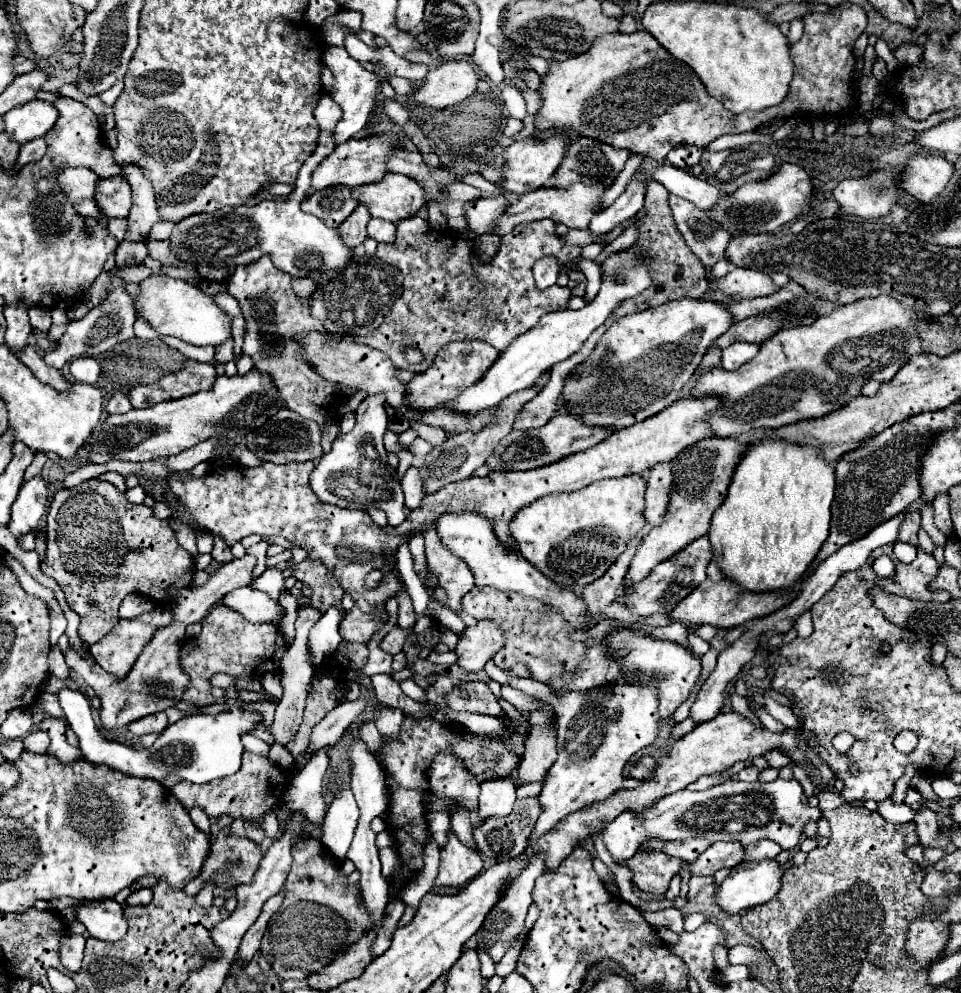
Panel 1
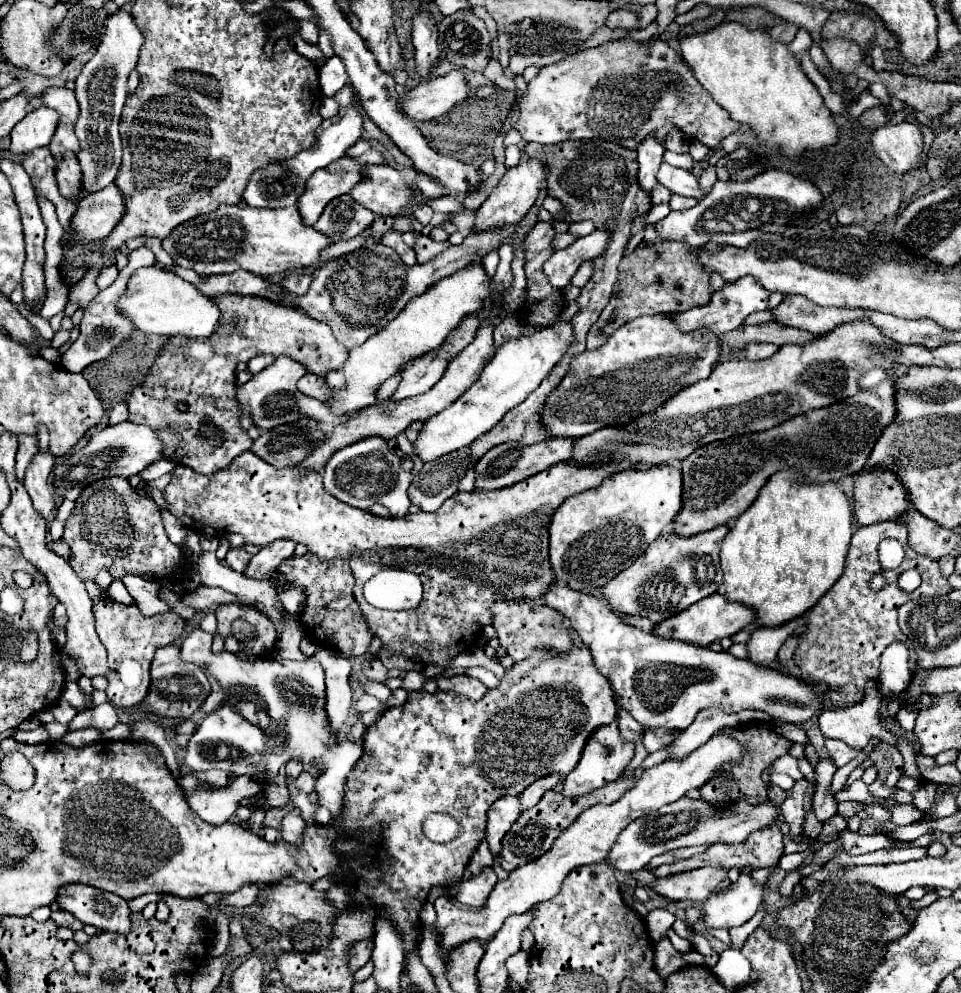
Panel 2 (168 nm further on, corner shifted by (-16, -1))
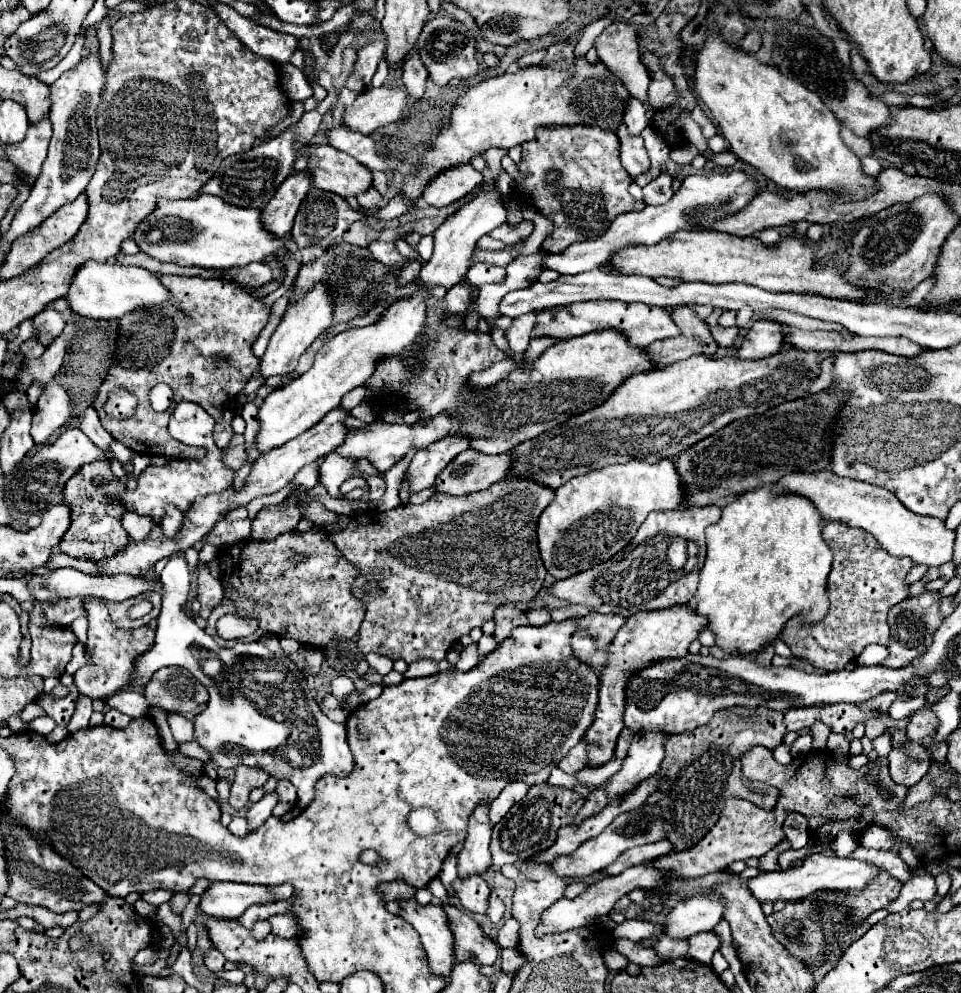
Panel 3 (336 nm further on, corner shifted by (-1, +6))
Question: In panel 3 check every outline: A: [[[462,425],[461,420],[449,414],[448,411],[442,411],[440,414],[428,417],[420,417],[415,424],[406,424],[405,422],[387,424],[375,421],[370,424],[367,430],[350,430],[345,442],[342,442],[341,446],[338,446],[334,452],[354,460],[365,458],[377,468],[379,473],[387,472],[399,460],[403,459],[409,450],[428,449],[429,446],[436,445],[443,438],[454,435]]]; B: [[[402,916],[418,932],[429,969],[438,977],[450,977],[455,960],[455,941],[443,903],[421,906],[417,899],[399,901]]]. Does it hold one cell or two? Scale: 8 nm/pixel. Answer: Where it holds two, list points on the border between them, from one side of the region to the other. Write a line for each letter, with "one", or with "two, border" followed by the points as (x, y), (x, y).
A: one
B: one

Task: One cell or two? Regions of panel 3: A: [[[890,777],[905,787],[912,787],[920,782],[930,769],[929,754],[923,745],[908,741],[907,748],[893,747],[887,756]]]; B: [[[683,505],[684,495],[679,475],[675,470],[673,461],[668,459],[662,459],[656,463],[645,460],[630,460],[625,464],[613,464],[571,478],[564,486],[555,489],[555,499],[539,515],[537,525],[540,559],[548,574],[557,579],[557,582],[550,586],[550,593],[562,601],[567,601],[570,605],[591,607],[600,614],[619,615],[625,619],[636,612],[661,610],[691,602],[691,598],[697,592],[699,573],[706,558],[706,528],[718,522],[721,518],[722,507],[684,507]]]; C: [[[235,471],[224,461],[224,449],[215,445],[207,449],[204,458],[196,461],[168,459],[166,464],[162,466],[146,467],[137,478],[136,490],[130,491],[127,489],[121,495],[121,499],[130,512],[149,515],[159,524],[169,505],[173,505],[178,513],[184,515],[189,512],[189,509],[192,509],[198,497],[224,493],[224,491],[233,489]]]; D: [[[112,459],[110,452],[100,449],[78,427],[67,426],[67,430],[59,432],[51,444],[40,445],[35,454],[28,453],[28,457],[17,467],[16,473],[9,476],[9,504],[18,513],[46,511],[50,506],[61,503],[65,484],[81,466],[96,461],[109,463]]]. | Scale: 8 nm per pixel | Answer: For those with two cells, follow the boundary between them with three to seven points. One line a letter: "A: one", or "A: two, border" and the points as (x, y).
A: one
B: two, border (682, 506), (672, 510), (653, 510), (636, 529), (628, 543), (609, 559), (557, 580)
C: one
D: one

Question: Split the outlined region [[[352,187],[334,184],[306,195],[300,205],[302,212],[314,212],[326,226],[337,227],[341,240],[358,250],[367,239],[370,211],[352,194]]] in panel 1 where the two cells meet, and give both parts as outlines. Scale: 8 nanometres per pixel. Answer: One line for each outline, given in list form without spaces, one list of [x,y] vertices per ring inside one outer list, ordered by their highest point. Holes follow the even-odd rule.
[[[342,184],[322,188],[313,194],[306,195],[300,208],[302,212],[314,212],[326,226],[340,226],[359,204],[352,190],[352,187]]]
[[[359,203],[354,212],[346,218],[346,221],[337,226],[341,240],[355,250],[362,248],[362,244],[367,239],[367,225],[371,218],[368,208],[363,203]]]

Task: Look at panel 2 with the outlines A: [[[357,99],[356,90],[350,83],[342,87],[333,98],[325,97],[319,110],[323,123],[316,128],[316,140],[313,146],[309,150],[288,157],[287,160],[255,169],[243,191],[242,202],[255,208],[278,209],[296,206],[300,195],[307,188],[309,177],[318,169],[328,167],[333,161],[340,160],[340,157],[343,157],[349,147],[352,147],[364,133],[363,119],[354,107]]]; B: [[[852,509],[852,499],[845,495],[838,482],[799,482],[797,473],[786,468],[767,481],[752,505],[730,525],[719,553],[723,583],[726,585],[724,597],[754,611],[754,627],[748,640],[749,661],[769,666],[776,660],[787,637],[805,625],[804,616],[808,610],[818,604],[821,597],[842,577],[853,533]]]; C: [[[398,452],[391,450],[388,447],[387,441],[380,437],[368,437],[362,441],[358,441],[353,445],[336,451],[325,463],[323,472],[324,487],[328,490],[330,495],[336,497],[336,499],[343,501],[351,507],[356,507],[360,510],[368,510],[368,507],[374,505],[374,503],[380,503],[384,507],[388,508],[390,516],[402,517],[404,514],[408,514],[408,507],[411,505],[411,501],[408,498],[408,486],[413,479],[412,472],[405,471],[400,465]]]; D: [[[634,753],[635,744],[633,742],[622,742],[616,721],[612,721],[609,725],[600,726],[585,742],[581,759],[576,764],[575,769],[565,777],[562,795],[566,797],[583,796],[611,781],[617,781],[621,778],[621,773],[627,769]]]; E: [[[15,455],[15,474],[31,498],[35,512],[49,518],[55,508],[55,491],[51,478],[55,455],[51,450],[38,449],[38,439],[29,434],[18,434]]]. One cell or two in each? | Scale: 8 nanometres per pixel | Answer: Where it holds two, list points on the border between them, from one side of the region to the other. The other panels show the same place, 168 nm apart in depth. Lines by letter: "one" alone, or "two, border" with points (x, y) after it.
A: two, border (333, 97), (337, 104), (337, 113), (333, 118), (323, 120)
B: two, border (804, 615), (801, 614), (793, 617), (781, 625), (757, 625), (754, 627)
C: one
D: one
E: two, border (39, 450), (31, 458), (23, 474), (23, 481)

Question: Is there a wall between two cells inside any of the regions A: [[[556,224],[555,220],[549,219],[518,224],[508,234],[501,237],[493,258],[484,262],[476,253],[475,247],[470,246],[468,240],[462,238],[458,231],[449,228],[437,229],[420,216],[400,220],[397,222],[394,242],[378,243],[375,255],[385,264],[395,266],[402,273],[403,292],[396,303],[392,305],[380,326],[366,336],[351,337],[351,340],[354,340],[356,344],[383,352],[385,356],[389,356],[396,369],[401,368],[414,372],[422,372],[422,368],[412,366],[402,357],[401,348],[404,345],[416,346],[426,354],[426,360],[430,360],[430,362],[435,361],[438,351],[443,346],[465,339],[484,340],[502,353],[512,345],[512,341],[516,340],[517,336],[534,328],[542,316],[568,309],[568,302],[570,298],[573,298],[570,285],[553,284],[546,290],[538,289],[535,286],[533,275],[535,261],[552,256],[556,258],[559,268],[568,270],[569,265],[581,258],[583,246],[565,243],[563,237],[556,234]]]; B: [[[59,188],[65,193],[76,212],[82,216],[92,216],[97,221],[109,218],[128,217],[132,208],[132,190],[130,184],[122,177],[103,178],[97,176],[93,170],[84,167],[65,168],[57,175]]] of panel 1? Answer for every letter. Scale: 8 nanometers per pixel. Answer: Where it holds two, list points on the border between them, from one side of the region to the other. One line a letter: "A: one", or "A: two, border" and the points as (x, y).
A: one
B: two, border (101, 179), (96, 184), (95, 200), (106, 218)

